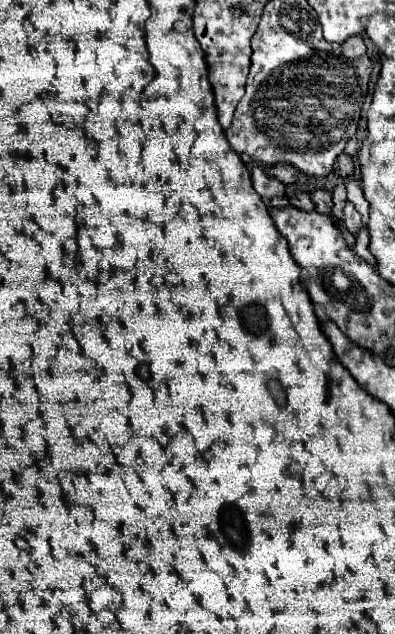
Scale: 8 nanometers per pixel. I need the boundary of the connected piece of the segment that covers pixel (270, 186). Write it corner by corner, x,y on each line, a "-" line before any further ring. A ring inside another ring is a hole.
255,166
255,168
253,168
251,178
253,178
253,188
255,188
255,192
257,192
263,200
271,200
271,198
275,198
275,196
279,196
279,198
285,196
285,186
283,186
279,180
267,176
261,166

